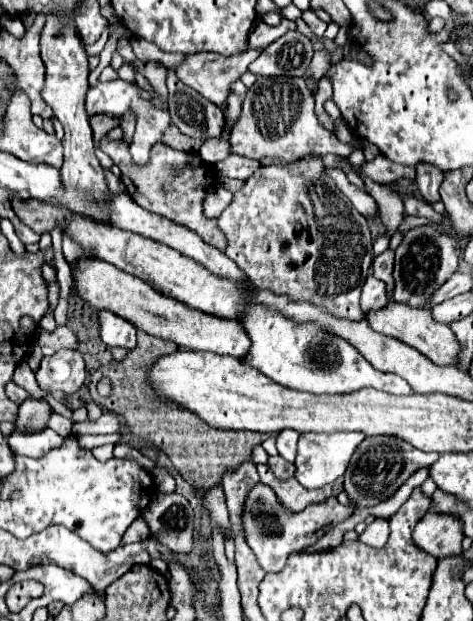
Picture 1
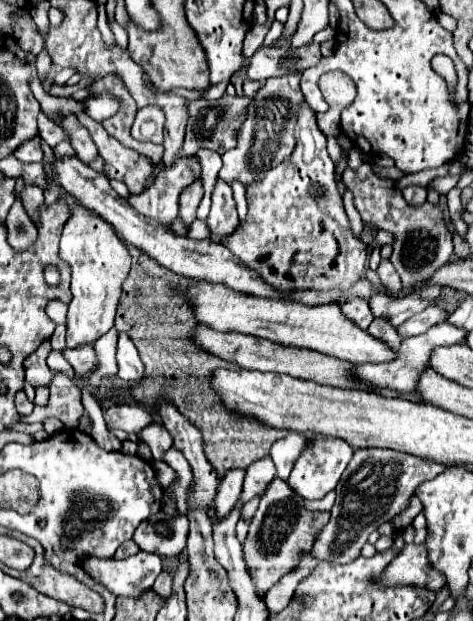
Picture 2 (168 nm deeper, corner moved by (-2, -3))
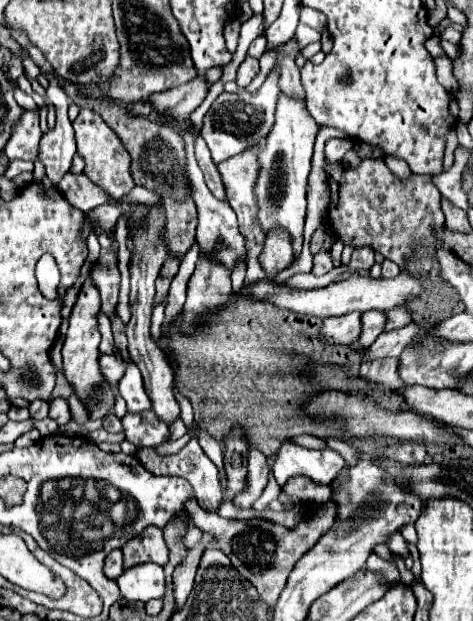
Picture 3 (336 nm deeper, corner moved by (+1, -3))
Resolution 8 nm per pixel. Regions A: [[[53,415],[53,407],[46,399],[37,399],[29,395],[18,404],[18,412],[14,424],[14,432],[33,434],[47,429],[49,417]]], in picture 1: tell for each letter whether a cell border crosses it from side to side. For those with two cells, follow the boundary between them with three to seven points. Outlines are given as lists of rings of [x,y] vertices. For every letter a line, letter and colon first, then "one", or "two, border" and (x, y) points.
A: one

